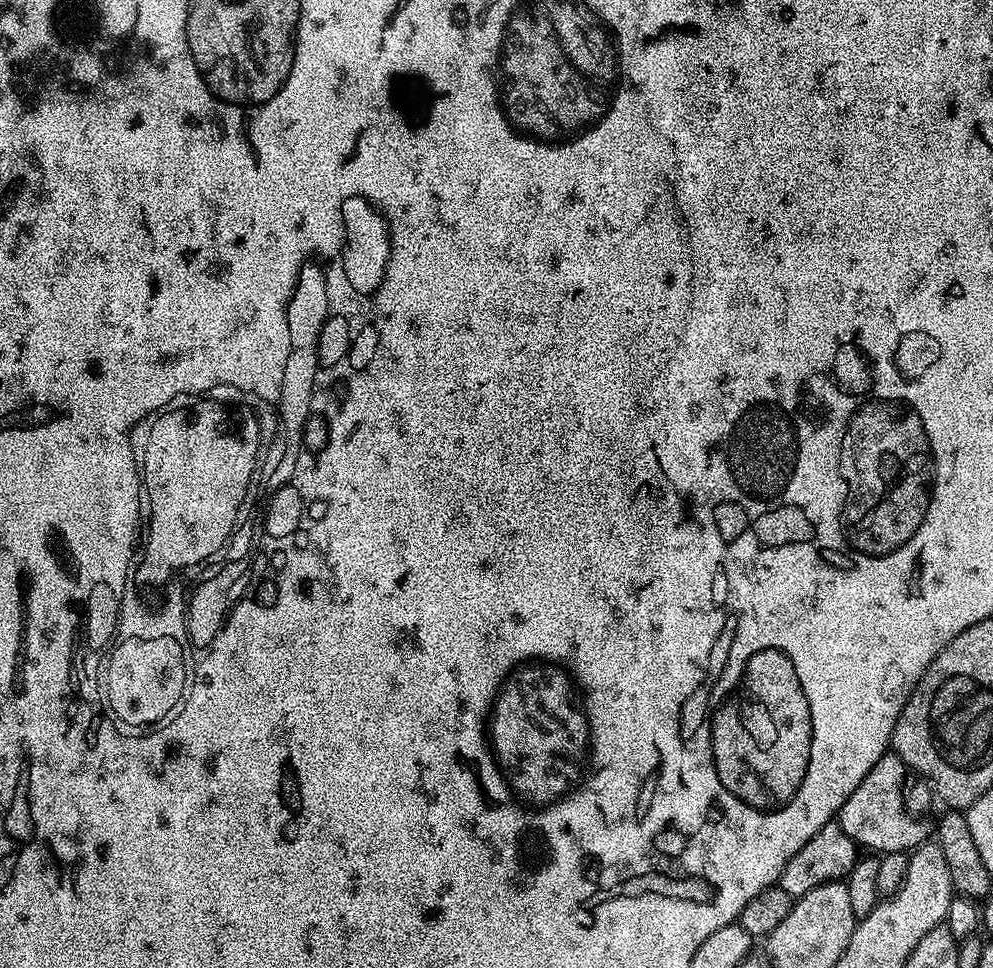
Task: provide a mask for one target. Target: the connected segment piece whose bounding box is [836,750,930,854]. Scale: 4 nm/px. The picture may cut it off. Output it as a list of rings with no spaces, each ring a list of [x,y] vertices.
[[[891,750],[885,752],[837,812],[836,823],[859,847],[878,854],[909,853],[927,841],[929,827],[927,830],[922,820],[906,809],[906,774],[908,768],[901,762],[900,756]]]

